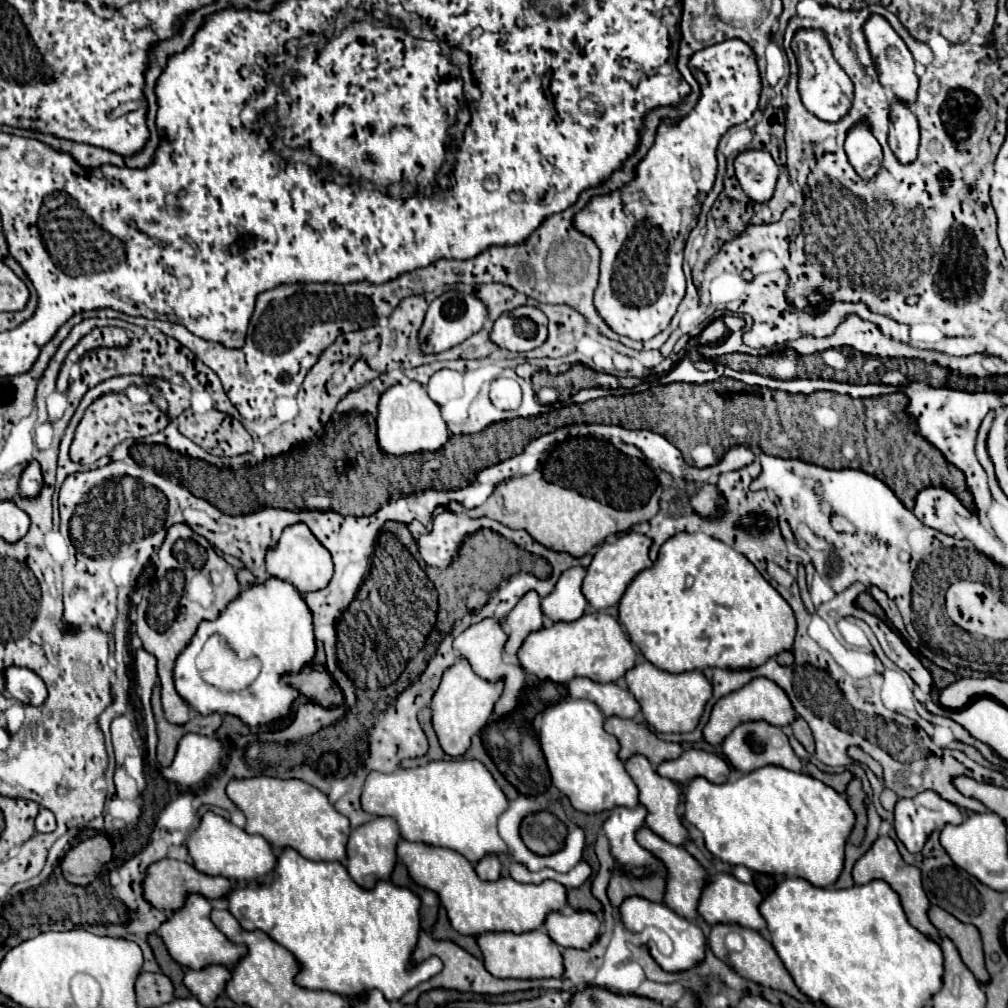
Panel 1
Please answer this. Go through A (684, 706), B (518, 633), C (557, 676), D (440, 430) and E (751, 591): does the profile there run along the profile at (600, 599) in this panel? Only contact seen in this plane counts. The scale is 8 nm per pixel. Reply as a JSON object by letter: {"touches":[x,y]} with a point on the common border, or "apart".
{"A":"apart","B":"apart","C":{"touches":[597,610]},"D":"apart","E":{"touches":[633,579]}}

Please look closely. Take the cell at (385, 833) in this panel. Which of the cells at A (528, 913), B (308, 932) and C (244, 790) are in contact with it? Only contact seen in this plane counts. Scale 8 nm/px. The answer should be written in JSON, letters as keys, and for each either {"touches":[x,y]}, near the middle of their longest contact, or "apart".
{"A":{"touches":[396,849]},"B":{"touches":[351,877]},"C":{"touches":[346,845]}}

